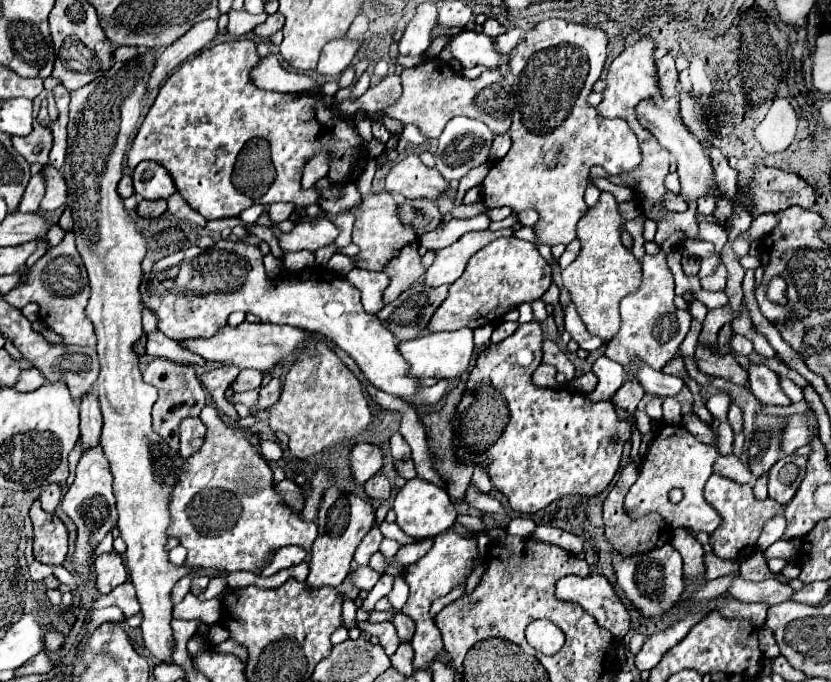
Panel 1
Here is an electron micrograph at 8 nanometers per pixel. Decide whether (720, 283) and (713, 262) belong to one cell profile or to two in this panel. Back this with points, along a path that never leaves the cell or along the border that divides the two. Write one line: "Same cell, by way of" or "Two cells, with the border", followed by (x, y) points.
Two cells, with the border (699, 280), (709, 277), (710, 275), (713, 275), (717, 271), (717, 268), (723, 265)

